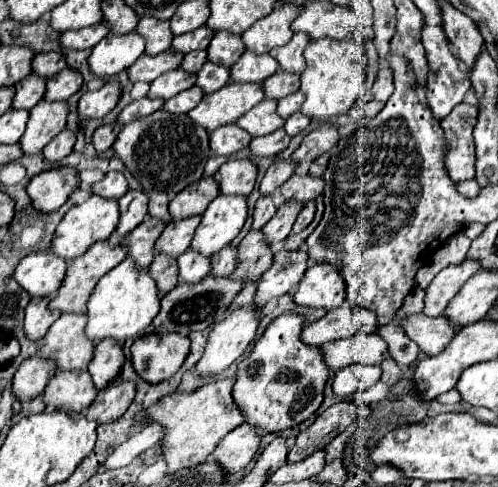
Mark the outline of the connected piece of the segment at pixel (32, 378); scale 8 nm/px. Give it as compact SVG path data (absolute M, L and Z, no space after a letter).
M39 353L25 359L13 377L13 393L19 401L29 401L43 393L49 379L57 373L51 359L43 359Z

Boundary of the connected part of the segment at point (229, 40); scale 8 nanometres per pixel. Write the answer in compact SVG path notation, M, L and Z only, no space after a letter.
M217 31L209 43L207 59L211 63L231 67L243 55L243 51L245 51L245 47L243 47L241 35L231 35L229 31Z

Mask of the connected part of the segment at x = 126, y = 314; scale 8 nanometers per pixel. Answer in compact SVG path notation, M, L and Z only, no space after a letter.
M131 257L113 267L107 275L103 275L89 297L87 303L87 337L93 341L101 341L105 337L115 337L119 341L137 337L159 313L159 293L157 283L151 277L149 269L139 269Z

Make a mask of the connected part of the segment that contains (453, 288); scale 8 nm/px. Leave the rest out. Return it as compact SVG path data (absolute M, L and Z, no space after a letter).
M465 259L461 265L451 265L451 267L445 267L443 271L439 271L437 277L425 289L423 313L427 317L439 317L445 311L447 303L459 293L463 283L479 269L481 269L479 263Z

